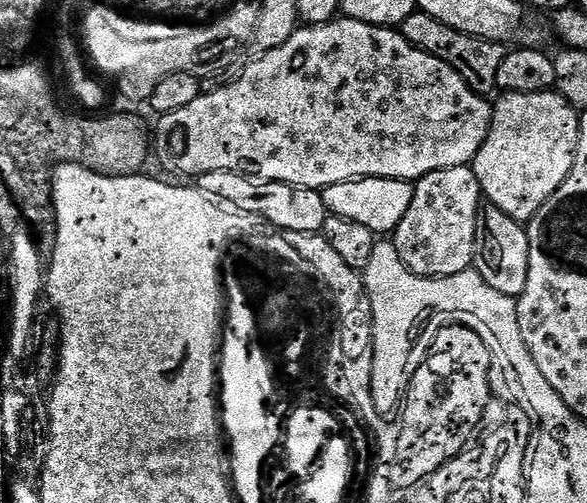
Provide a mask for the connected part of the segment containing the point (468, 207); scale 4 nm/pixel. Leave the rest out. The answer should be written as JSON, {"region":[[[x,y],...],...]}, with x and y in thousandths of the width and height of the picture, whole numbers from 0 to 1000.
{"region":[[[804,332],[741,338],[704,366],[704,392],[687,441],[666,463],[685,521],[710,549],[773,549],[801,539],[816,501],[816,431],[823,392]]]}

